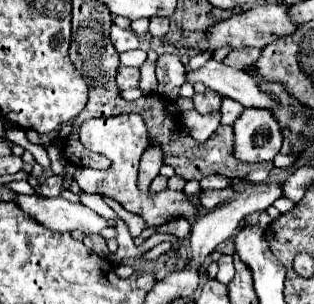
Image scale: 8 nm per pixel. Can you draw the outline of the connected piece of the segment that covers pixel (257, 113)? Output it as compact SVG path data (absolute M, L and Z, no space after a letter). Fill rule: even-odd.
M244 109L234 121L234 157L242 163L272 161L282 147L282 131L266 109Z

